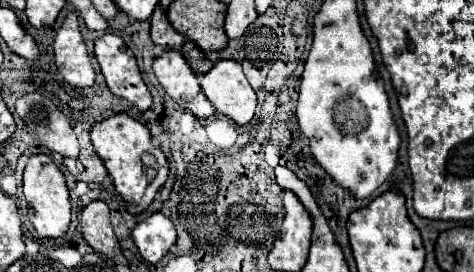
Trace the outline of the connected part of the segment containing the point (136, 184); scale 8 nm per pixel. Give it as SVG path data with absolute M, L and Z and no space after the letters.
M121 112L103 122L97 122L91 130L91 142L99 158L103 160L109 176L113 178L117 192L123 196L129 208L135 208L129 212L139 214L147 210L155 194L167 182L167 176L169 176L169 162L165 154L153 146L149 130L129 114Z

